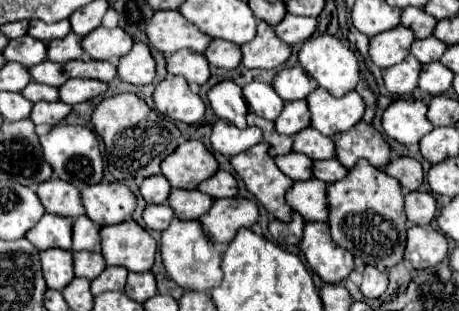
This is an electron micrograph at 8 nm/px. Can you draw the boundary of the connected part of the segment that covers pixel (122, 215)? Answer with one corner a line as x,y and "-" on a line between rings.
96,183
82,191
82,205
96,225
116,225
132,217
136,195
120,183

